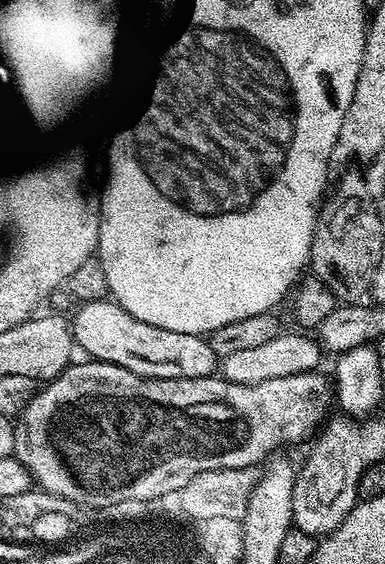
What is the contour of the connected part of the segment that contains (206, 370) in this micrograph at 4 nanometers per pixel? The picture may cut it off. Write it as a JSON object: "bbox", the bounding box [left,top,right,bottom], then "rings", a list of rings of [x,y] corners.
{"bbox":[74,302,218,380],"rings":[[[115,302],[85,303],[74,320],[74,337],[79,351],[89,352],[93,361],[117,364],[149,380],[193,380],[213,375],[218,368],[218,357],[203,335],[195,336],[174,330],[162,330],[134,318],[125,308]]]}

